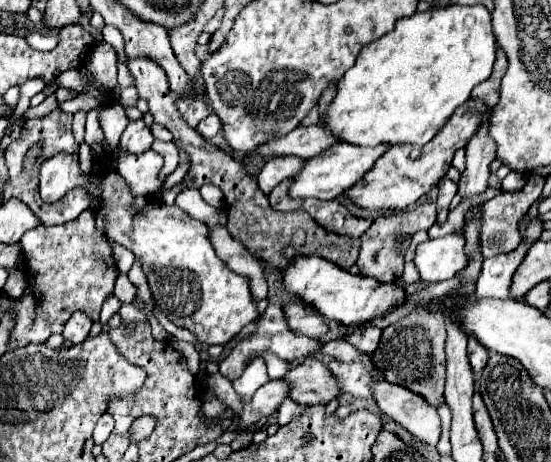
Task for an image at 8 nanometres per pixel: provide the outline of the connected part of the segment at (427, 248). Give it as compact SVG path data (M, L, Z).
M449 234L437 240L427 240L417 246L415 266L425 282L443 282L453 278L469 264L465 254L465 236Z

